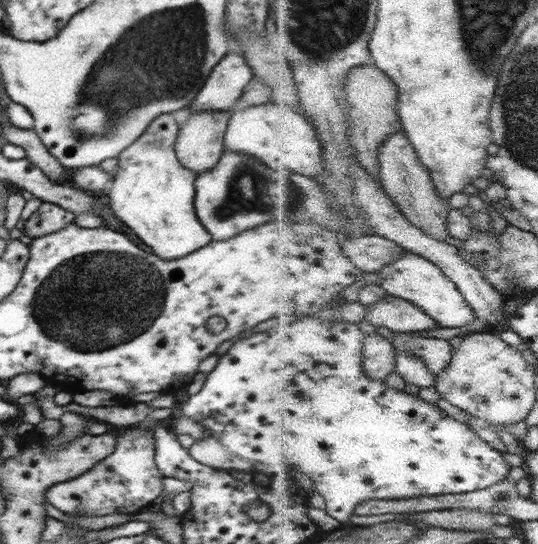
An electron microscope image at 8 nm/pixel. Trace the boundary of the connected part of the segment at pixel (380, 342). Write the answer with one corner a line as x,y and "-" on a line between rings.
377,331
367,335
364,356
366,374
376,381
388,380
390,374
397,372
399,351
392,339
378,334

